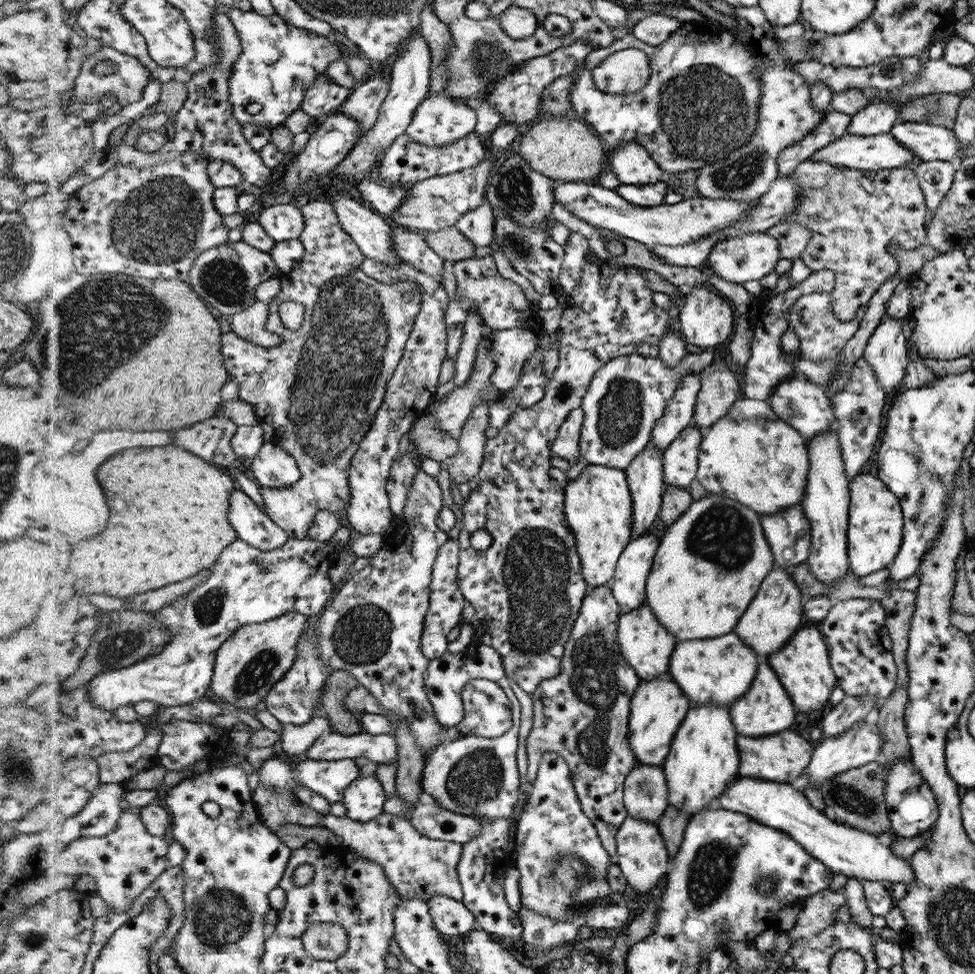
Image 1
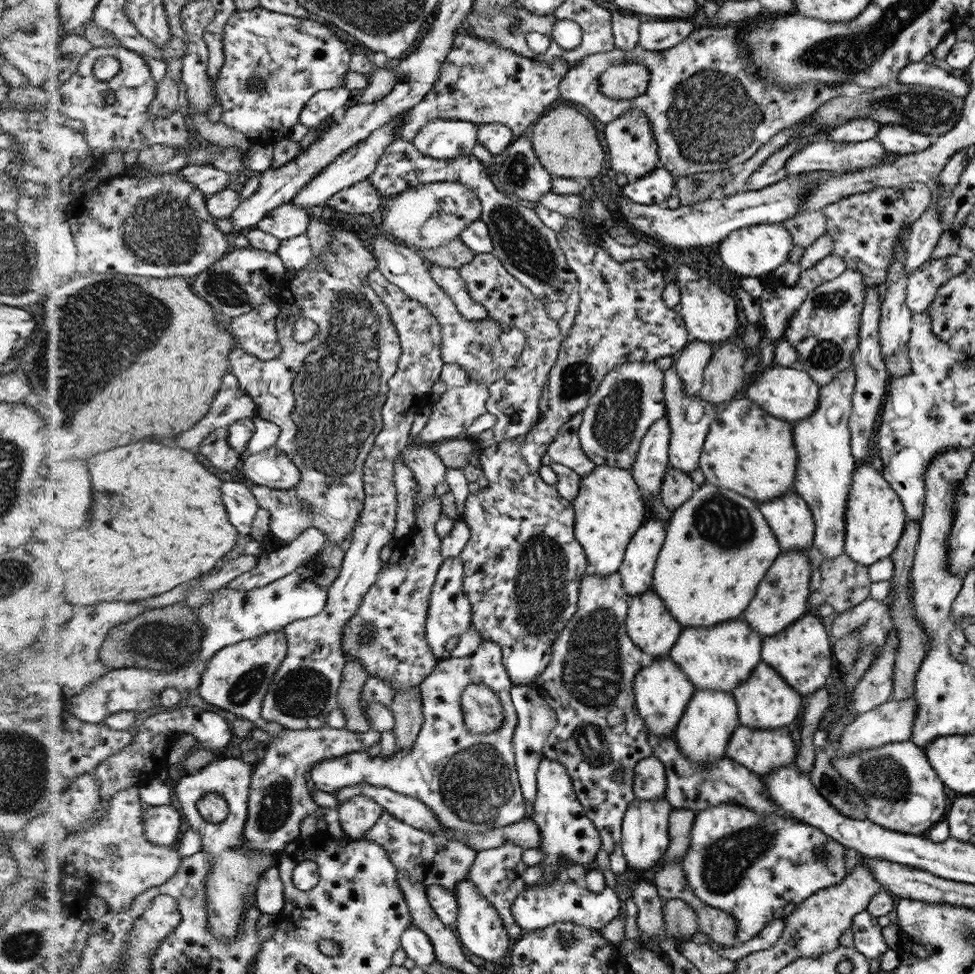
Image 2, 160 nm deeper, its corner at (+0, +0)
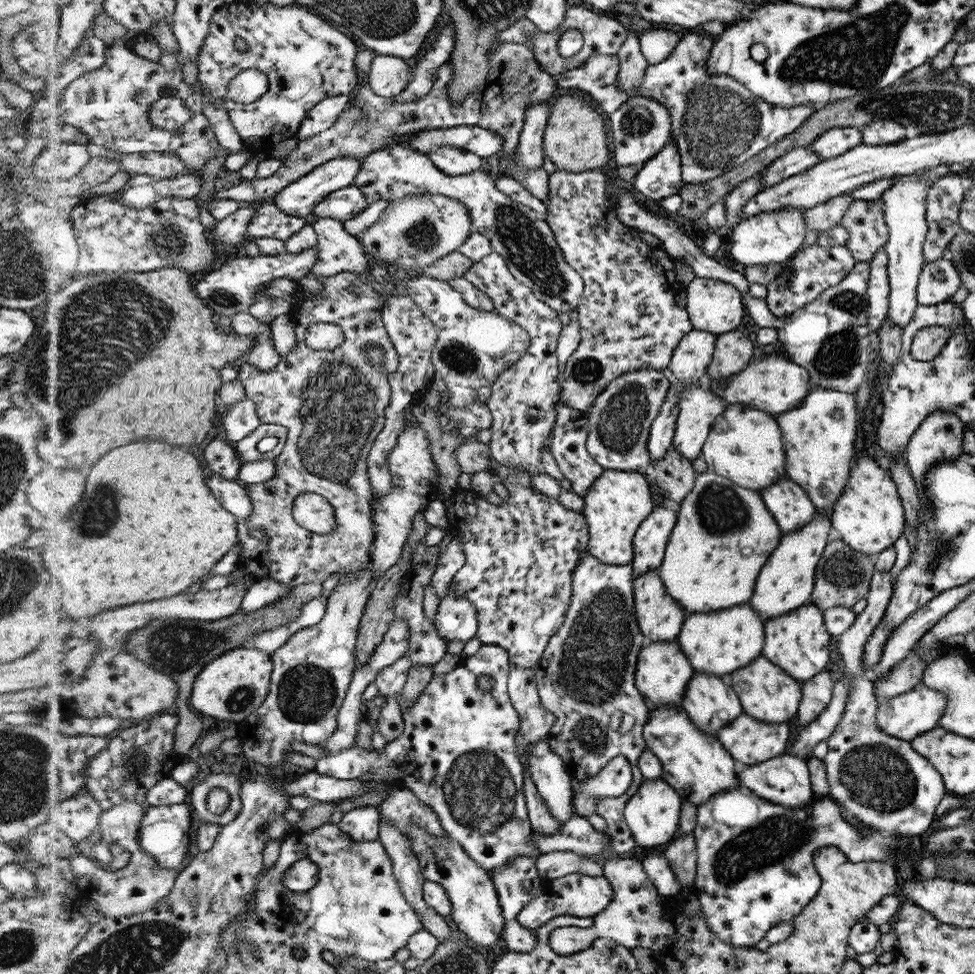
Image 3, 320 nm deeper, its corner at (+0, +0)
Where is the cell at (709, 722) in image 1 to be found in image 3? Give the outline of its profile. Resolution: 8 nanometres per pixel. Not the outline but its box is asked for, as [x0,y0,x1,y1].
[681,673,743,737]

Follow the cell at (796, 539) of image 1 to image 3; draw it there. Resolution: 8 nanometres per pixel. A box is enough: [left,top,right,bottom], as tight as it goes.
[762,478,817,534]

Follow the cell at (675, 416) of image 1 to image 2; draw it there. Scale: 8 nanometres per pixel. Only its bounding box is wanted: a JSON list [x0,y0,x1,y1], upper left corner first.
[674,339,716,396]

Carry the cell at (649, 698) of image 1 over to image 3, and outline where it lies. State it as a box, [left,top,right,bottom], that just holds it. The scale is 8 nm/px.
[635,640,695,708]

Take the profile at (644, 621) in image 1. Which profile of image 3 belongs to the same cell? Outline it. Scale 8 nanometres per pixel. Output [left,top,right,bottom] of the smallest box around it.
[634,571,686,642]

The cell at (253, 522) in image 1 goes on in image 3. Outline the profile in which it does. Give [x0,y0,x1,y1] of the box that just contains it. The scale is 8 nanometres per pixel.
[208,475,254,520]

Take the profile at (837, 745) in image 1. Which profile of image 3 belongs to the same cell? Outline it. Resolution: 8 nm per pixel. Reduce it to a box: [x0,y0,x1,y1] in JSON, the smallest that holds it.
[877,686,949,742]

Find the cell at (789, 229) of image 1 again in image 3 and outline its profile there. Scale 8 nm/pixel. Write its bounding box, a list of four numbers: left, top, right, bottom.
[805,195,853,231]

